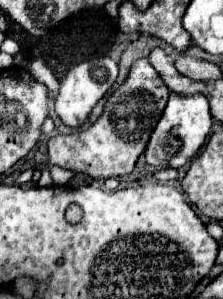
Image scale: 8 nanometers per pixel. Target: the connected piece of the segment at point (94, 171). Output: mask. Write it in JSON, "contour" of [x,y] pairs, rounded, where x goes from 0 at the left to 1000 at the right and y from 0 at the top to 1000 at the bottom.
{"contour":[[[659,197],[605,204],[578,237],[570,271],[489,324],[462,385],[390,438],[336,452],[256,452],[220,465],[220,545],[309,565],[327,579],[381,579],[417,599],[489,599],[578,585],[650,505],[650,485],[695,431],[740,351],[749,351],[749,291],[695,244],[686,217]]]}

